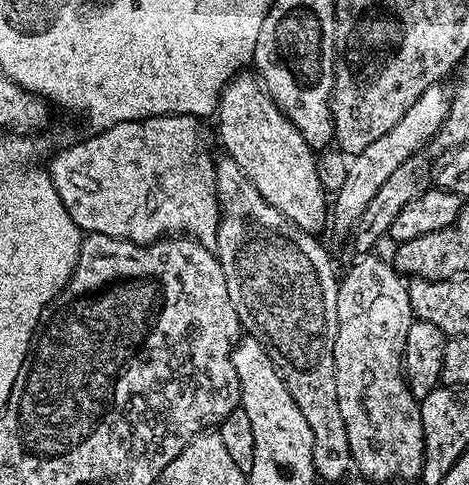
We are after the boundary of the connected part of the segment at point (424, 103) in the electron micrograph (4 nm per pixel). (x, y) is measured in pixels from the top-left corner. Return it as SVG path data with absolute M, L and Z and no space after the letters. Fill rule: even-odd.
M440 84L427 87L427 91L423 91L423 95L419 95L419 99L415 99L415 103L411 103L411 107L407 107L407 111L403 115L403 119L399 119L399 123L395 123L395 127L391 127L391 131L387 131L387 135L381 135L375 143L371 143L356 154L348 162L346 178L343 187L335 193L337 202L332 202L331 217L337 220L337 225L341 229L348 230L356 225L357 220L363 215L363 211L367 211L367 203L371 203L371 199L375 199L375 195L379 191L379 187L383 187L383 183L387 183L392 173L401 165L409 165L412 153L420 151L424 145L428 146L434 136L440 133L445 126L445 121L449 117L449 109L451 106L451 97L441 90Z

